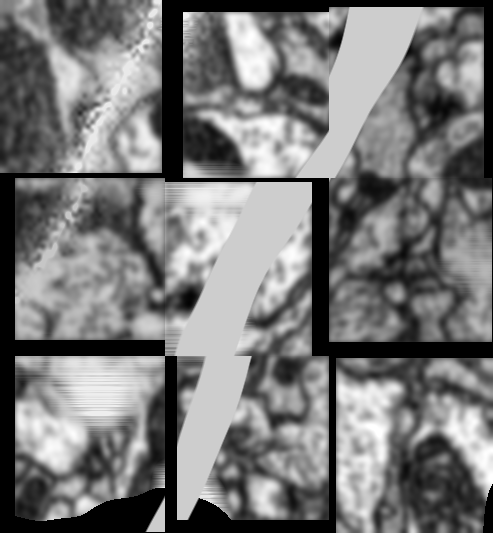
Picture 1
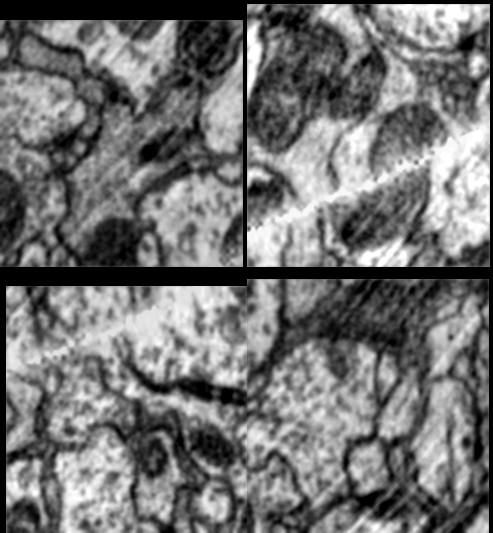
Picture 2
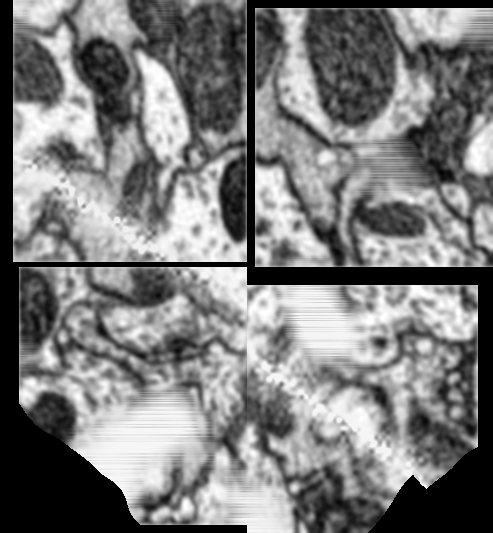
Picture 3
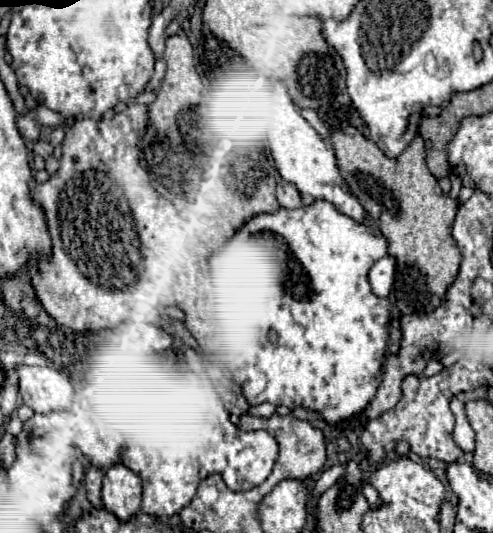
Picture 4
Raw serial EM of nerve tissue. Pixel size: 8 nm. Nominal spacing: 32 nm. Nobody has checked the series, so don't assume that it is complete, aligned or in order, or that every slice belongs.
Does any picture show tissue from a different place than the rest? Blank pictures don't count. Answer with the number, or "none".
none

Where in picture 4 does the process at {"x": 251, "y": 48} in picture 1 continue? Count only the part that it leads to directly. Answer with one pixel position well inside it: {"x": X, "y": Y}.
{"x": 300, "y": 154}

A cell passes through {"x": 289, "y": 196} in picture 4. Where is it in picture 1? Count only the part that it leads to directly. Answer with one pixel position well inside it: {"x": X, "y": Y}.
{"x": 246, "y": 105}

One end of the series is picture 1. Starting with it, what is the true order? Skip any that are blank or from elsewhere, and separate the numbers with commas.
1, 2, 3, 4

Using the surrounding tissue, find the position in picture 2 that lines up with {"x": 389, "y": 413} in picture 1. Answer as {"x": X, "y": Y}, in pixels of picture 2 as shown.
{"x": 63, "y": 482}

